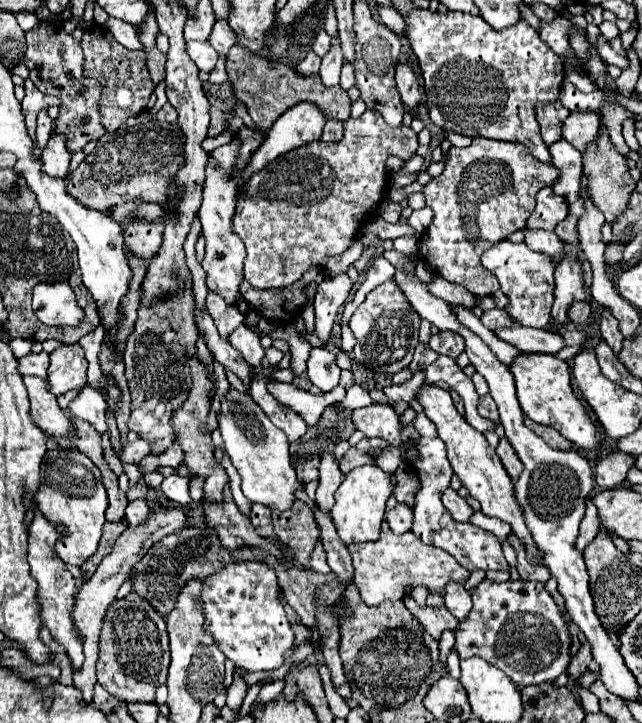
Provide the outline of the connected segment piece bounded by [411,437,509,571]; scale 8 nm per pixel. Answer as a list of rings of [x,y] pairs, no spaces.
[[[423,437],[417,443],[417,463],[413,465],[415,473],[419,475],[421,481],[421,489],[417,493],[417,501],[415,501],[415,519],[413,519],[413,533],[427,545],[435,545],[445,549],[447,553],[451,553],[459,565],[463,565],[467,571],[475,571],[475,569],[483,569],[483,571],[509,571],[509,563],[503,557],[501,545],[499,541],[483,531],[481,527],[475,527],[471,523],[457,523],[453,521],[451,513],[445,509],[445,505],[441,503],[441,495],[443,491],[449,487],[451,481],[451,463],[447,461],[447,453],[443,449],[443,441],[439,441],[439,437],[429,439]]]

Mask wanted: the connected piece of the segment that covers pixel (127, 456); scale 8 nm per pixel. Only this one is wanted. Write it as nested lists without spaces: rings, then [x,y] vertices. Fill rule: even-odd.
[[[133,441],[123,449],[123,461],[141,461],[149,453],[151,453],[149,441]]]

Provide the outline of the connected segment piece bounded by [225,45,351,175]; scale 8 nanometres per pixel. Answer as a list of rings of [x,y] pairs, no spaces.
[[[233,45],[231,53],[227,55],[225,69],[227,69],[229,83],[233,85],[233,95],[241,103],[245,103],[247,109],[255,109],[255,125],[257,125],[257,129],[241,127],[237,131],[235,139],[241,141],[241,147],[239,147],[237,165],[233,169],[235,175],[247,167],[247,161],[253,157],[253,153],[265,141],[265,133],[271,129],[271,125],[277,121],[277,117],[283,111],[287,111],[291,105],[297,105],[299,101],[311,101],[317,107],[321,107],[321,111],[327,113],[327,117],[335,117],[335,119],[343,119],[343,121],[351,113],[349,93],[341,85],[333,85],[331,89],[327,89],[327,85],[323,85],[319,75],[301,75],[295,71],[295,67],[291,67],[283,61],[273,61],[269,57],[255,55],[241,45]]]

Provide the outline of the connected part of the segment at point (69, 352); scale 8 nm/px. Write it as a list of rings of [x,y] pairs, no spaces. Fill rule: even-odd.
[[[61,343],[51,353],[49,385],[55,395],[63,395],[71,389],[83,389],[87,385],[87,359],[79,343]]]

